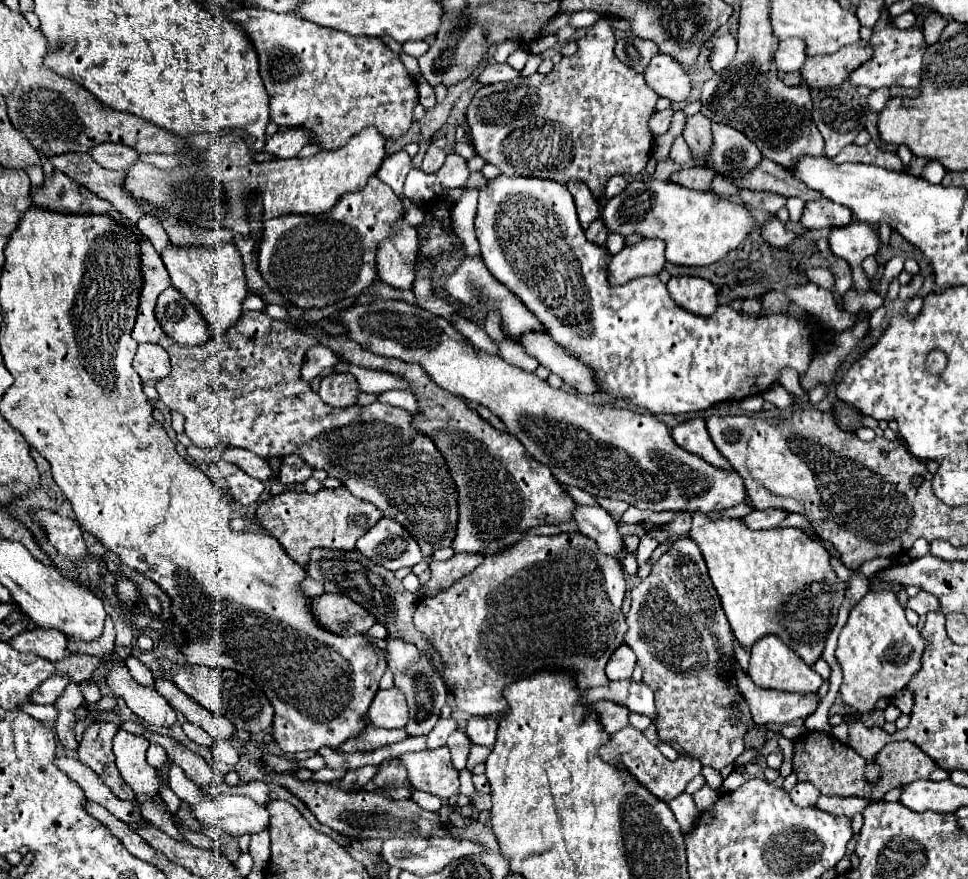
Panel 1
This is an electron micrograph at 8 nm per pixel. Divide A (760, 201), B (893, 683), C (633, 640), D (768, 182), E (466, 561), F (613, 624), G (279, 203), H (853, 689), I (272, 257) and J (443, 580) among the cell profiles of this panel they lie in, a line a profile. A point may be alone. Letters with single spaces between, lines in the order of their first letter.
A
B H
C
D
E J
F
G
I

